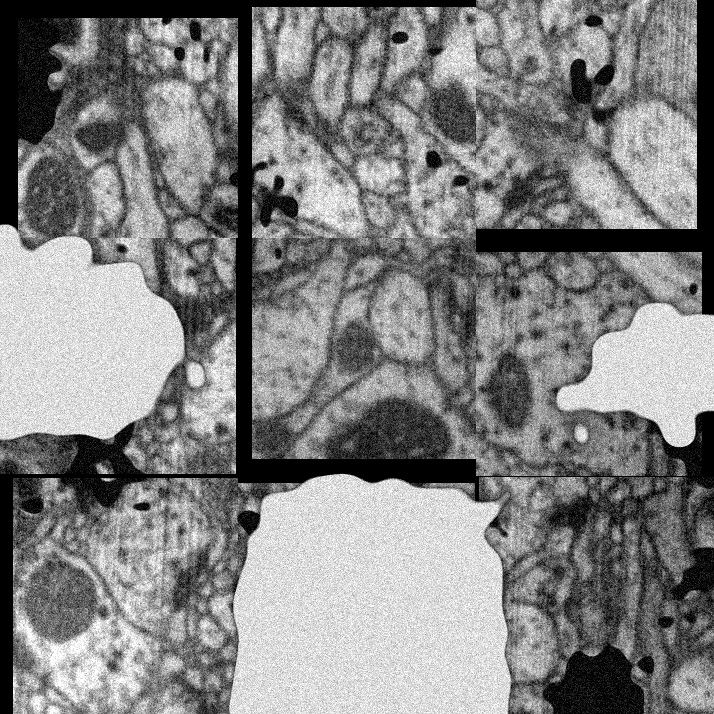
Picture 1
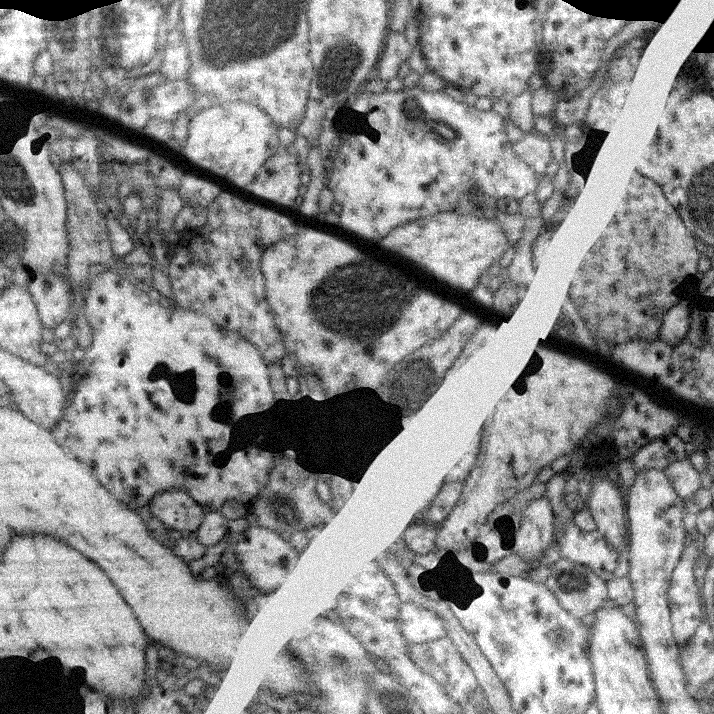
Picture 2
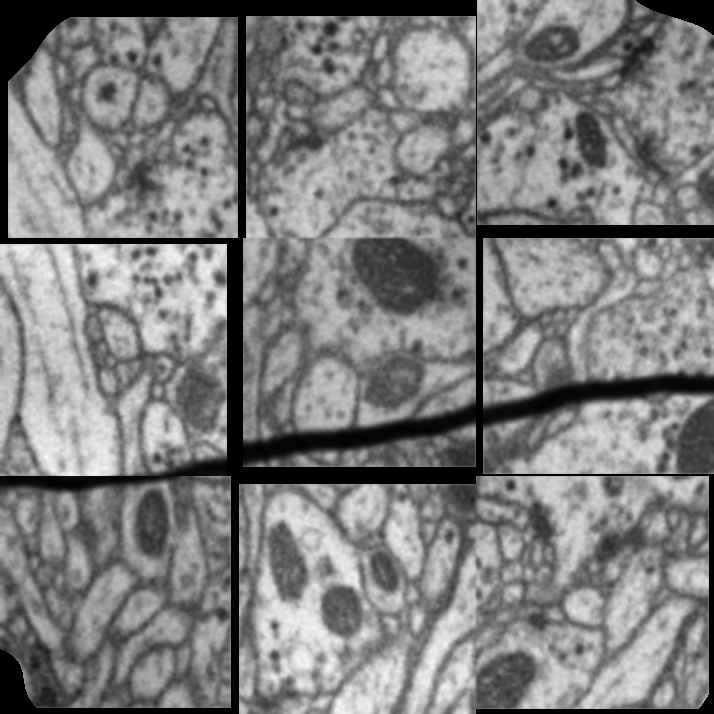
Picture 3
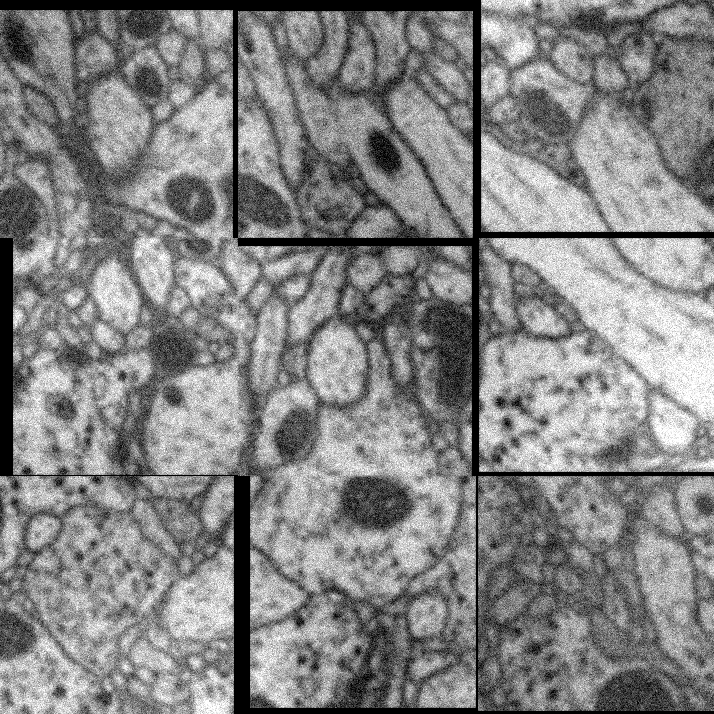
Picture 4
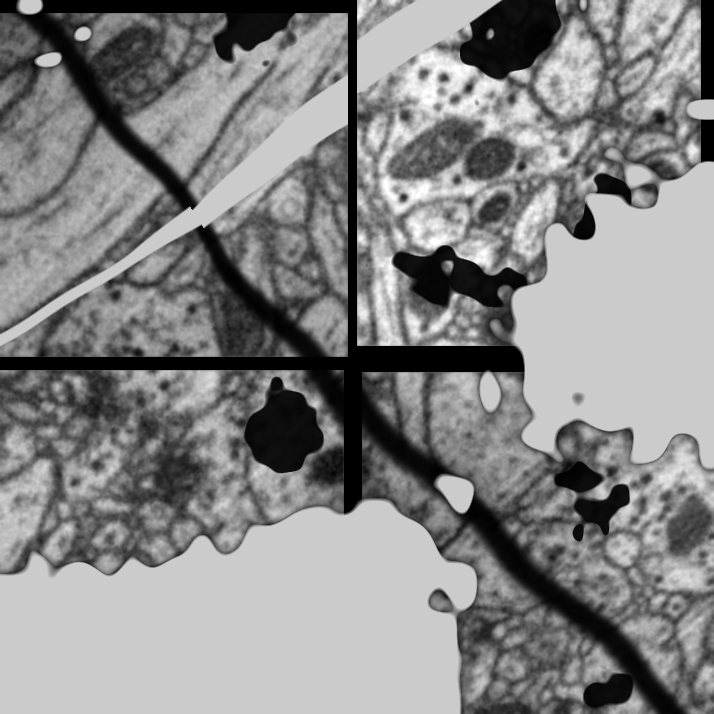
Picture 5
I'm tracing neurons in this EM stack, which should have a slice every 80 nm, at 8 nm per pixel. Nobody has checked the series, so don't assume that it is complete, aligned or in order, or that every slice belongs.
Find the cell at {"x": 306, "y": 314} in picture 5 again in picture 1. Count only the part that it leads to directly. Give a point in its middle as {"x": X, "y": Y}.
{"x": 401, "y": 309}

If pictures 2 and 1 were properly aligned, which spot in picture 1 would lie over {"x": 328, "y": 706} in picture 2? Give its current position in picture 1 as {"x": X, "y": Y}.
{"x": 474, "y": 90}

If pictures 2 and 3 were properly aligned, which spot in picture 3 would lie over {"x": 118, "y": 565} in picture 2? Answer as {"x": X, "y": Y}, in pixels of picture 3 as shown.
{"x": 35, "y": 333}

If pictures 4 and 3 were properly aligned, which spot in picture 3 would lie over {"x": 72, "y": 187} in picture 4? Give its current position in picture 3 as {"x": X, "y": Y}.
{"x": 437, "y": 694}

